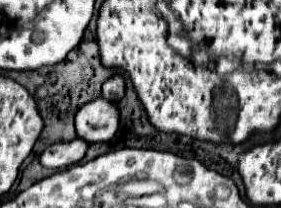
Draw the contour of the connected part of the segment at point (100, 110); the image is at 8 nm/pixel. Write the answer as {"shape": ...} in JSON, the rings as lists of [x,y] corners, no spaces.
{"shape":[[[102,97],[86,103],[76,113],[76,133],[88,143],[110,141],[118,131],[118,107]]]}

